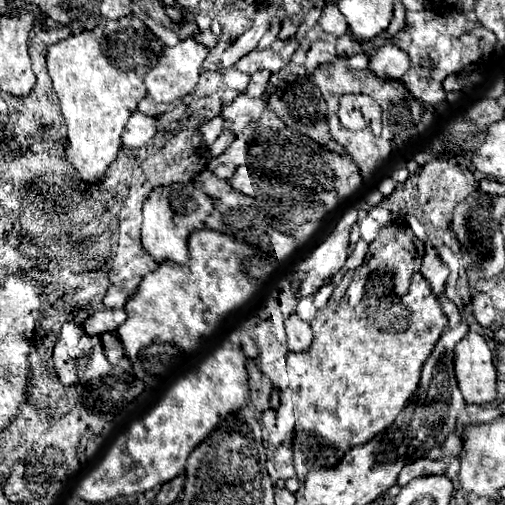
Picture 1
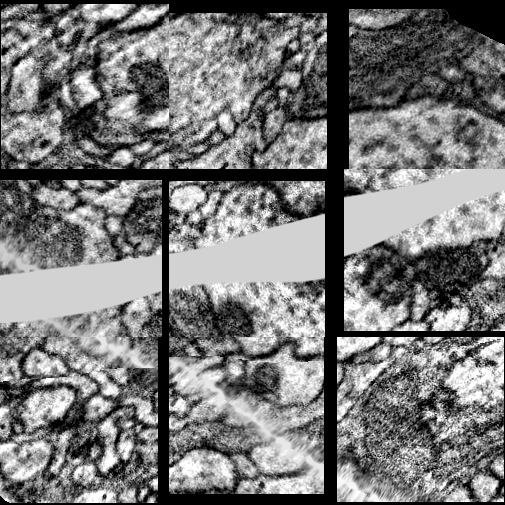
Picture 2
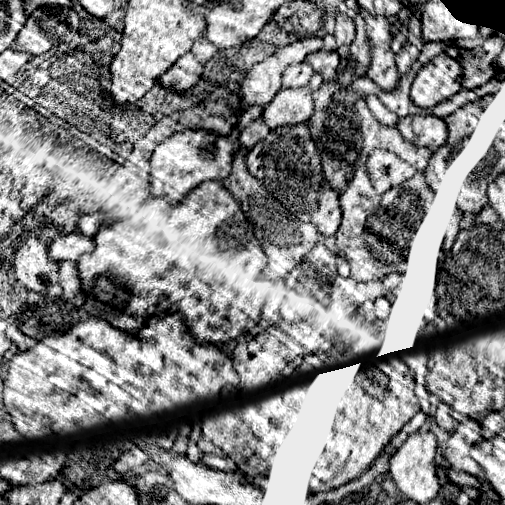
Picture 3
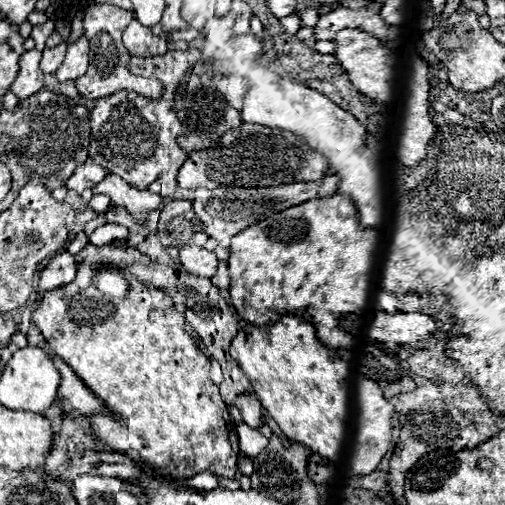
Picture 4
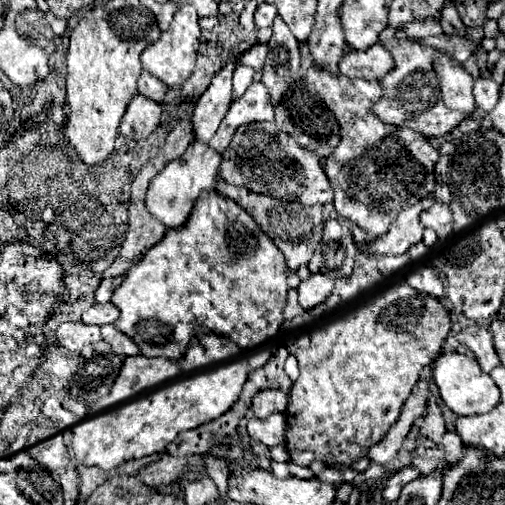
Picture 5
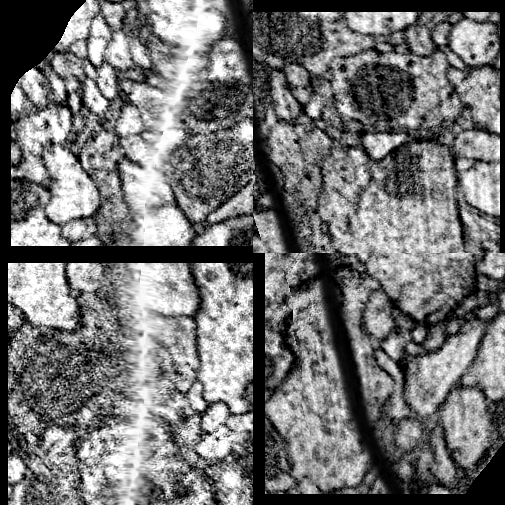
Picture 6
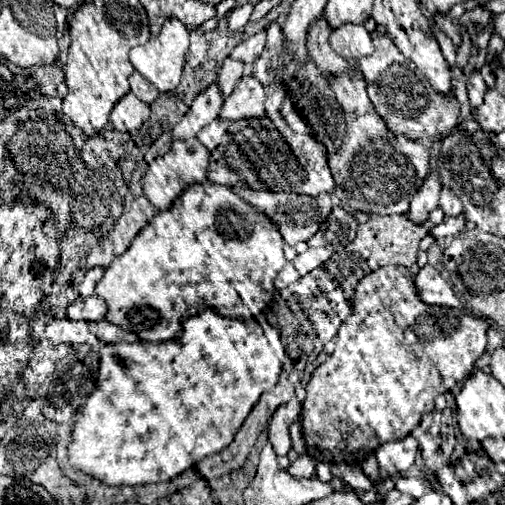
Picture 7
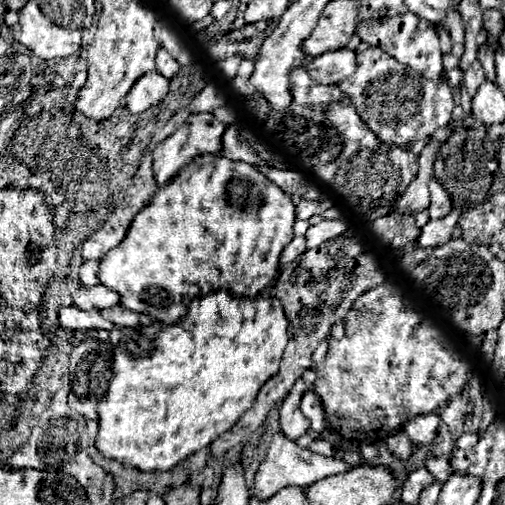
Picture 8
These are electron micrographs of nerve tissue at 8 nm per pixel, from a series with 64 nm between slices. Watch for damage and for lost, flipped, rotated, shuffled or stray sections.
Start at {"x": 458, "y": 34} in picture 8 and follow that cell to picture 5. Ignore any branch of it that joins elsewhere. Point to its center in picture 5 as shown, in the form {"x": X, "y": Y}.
{"x": 450, "y": 22}

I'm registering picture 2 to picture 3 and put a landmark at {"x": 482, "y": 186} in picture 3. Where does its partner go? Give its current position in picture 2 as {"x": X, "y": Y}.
{"x": 19, "y": 330}

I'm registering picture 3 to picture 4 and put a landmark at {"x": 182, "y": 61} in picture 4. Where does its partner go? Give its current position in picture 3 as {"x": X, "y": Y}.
{"x": 370, "y": 119}

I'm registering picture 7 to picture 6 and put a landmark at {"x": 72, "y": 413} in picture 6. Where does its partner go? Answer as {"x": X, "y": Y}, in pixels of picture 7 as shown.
{"x": 26, "y": 182}

